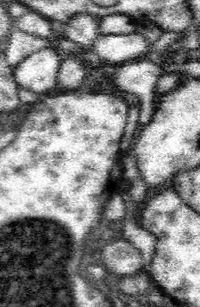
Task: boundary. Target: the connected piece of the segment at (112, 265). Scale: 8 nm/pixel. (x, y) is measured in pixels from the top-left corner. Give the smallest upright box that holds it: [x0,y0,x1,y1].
[96,238,144,279]

